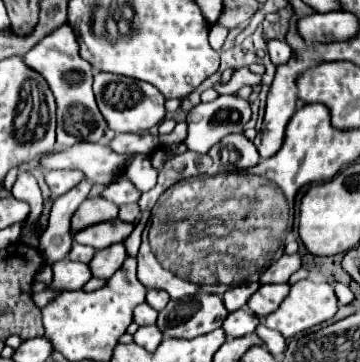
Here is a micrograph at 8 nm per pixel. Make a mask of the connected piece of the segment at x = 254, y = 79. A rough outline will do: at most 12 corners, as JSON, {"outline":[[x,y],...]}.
{"outline":[[241,67],[227,85],[213,87],[223,93],[233,93],[243,85],[261,85],[261,75]]}

